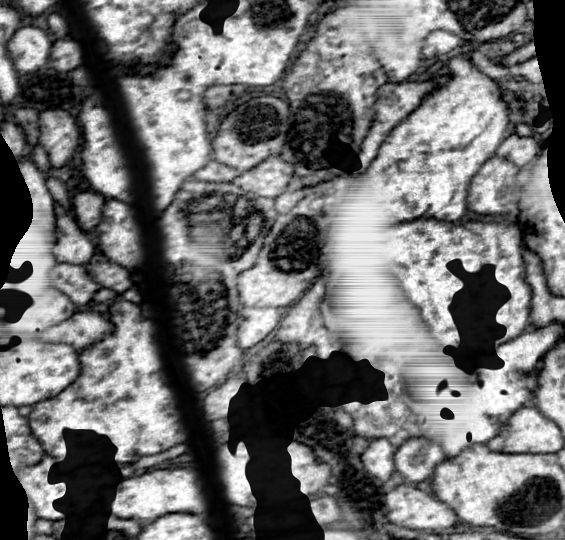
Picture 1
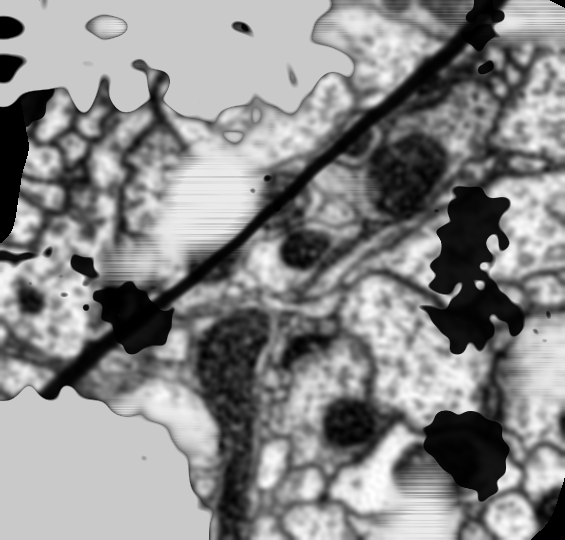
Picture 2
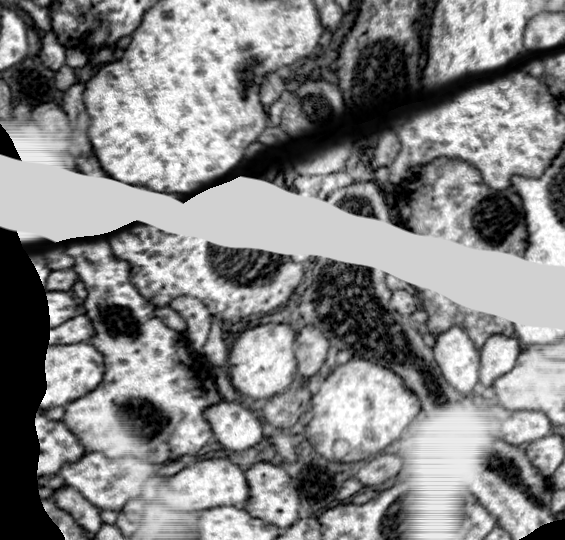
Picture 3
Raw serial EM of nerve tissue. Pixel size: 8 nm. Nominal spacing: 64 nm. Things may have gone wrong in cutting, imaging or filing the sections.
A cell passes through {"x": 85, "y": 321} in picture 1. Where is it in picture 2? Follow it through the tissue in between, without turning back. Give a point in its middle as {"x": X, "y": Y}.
{"x": 50, "y": 197}

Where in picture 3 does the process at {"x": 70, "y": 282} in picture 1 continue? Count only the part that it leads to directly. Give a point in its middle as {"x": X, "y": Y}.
{"x": 59, "y": 281}

